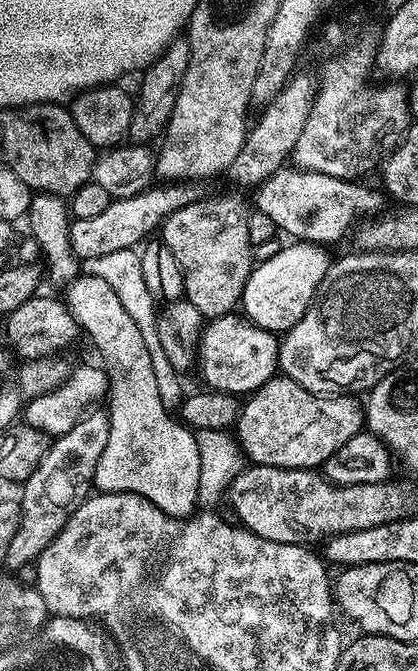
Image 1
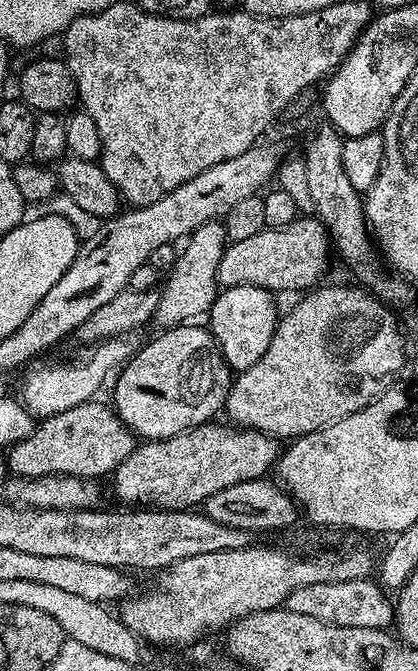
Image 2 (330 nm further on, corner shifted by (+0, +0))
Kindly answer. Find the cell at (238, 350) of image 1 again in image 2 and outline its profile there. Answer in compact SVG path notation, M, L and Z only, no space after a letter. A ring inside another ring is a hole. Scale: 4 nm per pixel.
M189 322L161 331L119 369L111 403L137 437L150 441L177 436L209 423L215 417L212 415L225 407L230 369L211 331L200 326Z

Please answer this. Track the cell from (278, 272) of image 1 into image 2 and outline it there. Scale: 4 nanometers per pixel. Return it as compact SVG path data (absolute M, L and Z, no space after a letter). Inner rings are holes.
M240 286L223 289L212 303L206 320L209 320L207 323L212 336L233 373L245 372L254 366L254 362L258 362L258 358L262 358L262 354L266 354L278 323L278 311L276 312L276 304L272 300L275 300L273 293L264 288Z

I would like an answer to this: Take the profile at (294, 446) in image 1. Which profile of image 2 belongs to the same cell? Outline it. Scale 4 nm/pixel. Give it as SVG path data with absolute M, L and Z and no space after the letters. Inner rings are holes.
M209 422L199 424L197 428L186 430L177 436L165 440L150 440L141 443L112 473L110 483L116 496L124 506L151 506L156 510L179 512L192 510L203 505L206 498L218 494L218 490L226 490L226 486L234 486L238 482L259 480L265 475L268 467L278 460L277 441L271 436L257 434L251 430L233 430L227 423Z

